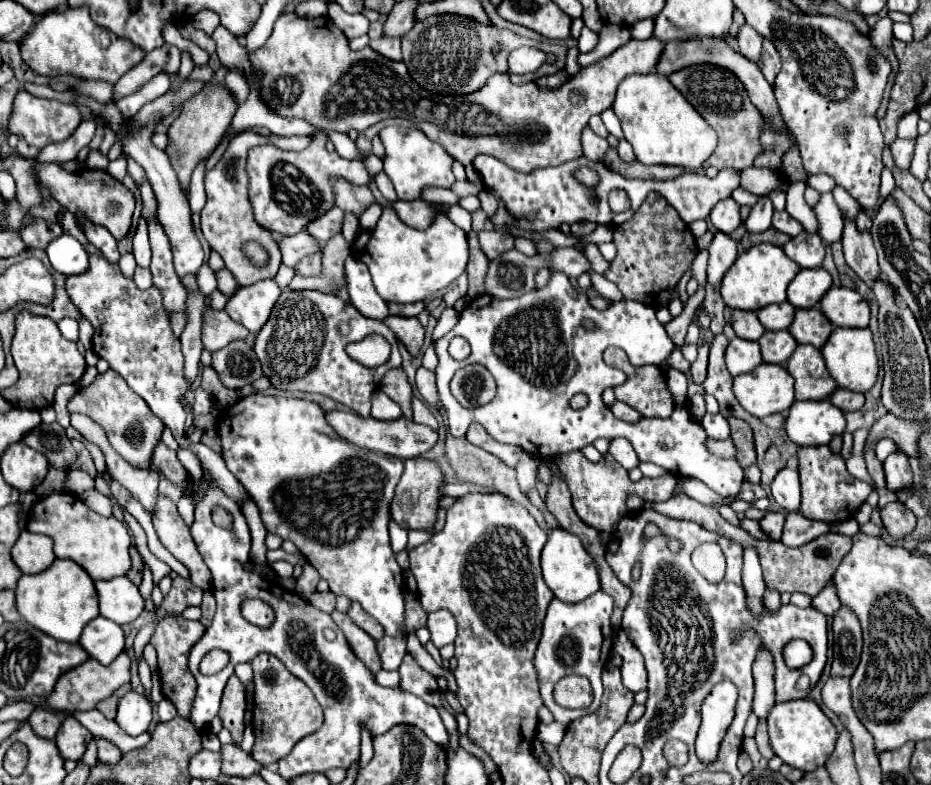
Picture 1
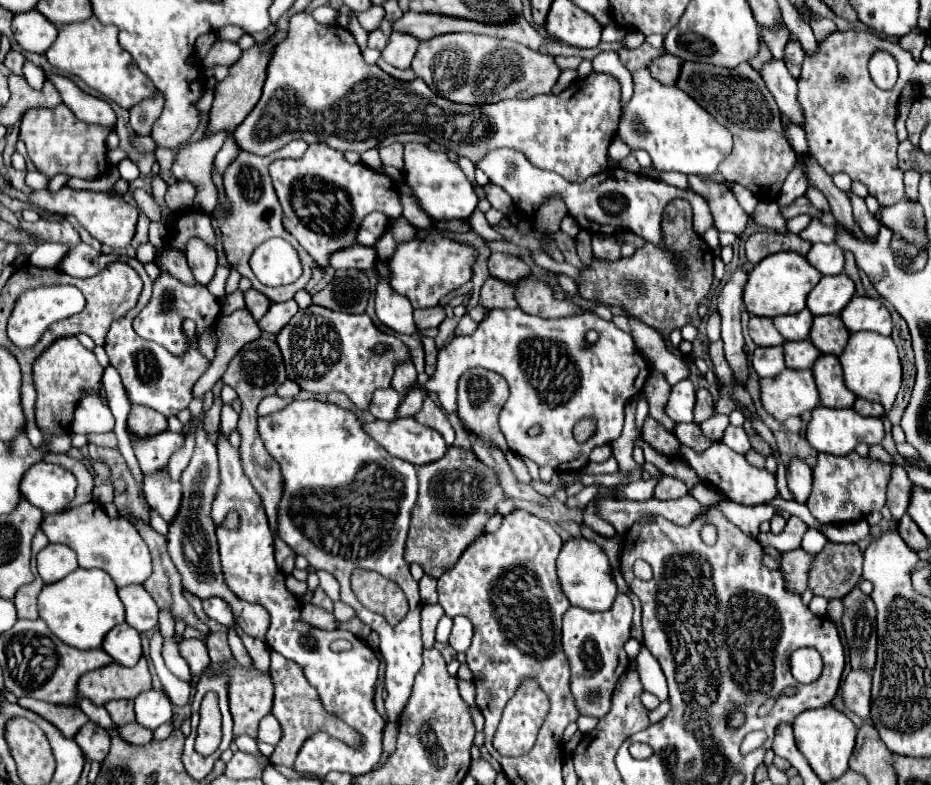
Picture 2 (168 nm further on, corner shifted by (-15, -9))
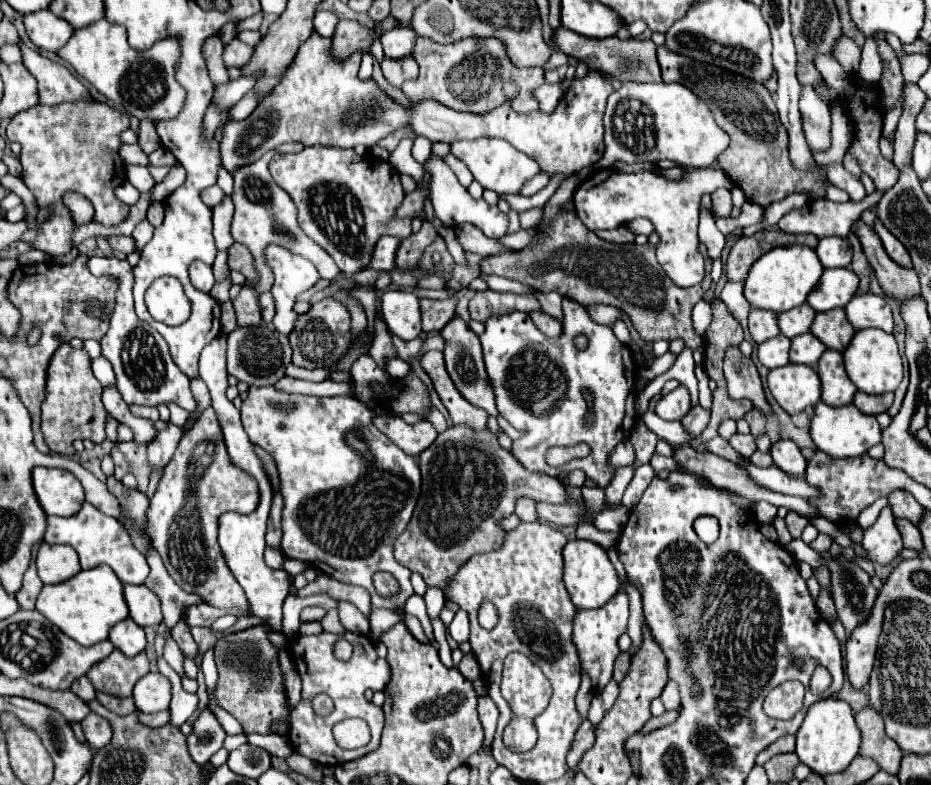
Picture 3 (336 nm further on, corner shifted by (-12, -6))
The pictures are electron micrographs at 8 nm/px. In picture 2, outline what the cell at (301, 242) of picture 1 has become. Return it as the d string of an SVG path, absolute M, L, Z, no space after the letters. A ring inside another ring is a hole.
M357 246L355 248L345 248L343 252L337 252L335 256L331 256L329 264L331 268L339 270L339 268L357 268L357 270L373 270L377 262L377 252L375 248L365 248L365 246Z

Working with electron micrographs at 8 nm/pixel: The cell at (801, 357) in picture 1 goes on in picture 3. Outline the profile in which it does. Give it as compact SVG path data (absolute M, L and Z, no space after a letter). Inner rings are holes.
M826 349L818 361L818 375L822 381L822 401L832 407L842 407L852 403L854 393L858 391L844 371L842 353Z

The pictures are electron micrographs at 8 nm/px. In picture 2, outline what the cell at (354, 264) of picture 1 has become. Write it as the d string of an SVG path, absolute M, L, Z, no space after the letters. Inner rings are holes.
M377 276L377 288L375 288L375 312L377 318L395 330L397 334L415 334L415 322L413 322L413 306L409 300L401 294L397 294L389 282L383 276Z

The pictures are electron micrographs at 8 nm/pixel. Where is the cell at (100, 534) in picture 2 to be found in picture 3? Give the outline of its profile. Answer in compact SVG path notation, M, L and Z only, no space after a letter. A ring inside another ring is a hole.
M84 503L80 513L72 517L48 517L48 529L46 529L44 541L46 543L66 543L74 547L80 557L82 569L92 569L102 563L110 565L122 583L142 585L150 573L146 557L134 547L128 531L122 529L116 519L100 513L90 503Z

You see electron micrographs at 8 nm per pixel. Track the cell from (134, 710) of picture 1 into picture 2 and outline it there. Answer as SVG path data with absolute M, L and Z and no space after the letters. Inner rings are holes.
M147 690L135 698L135 720L149 730L159 728L173 716L171 700L161 690Z

